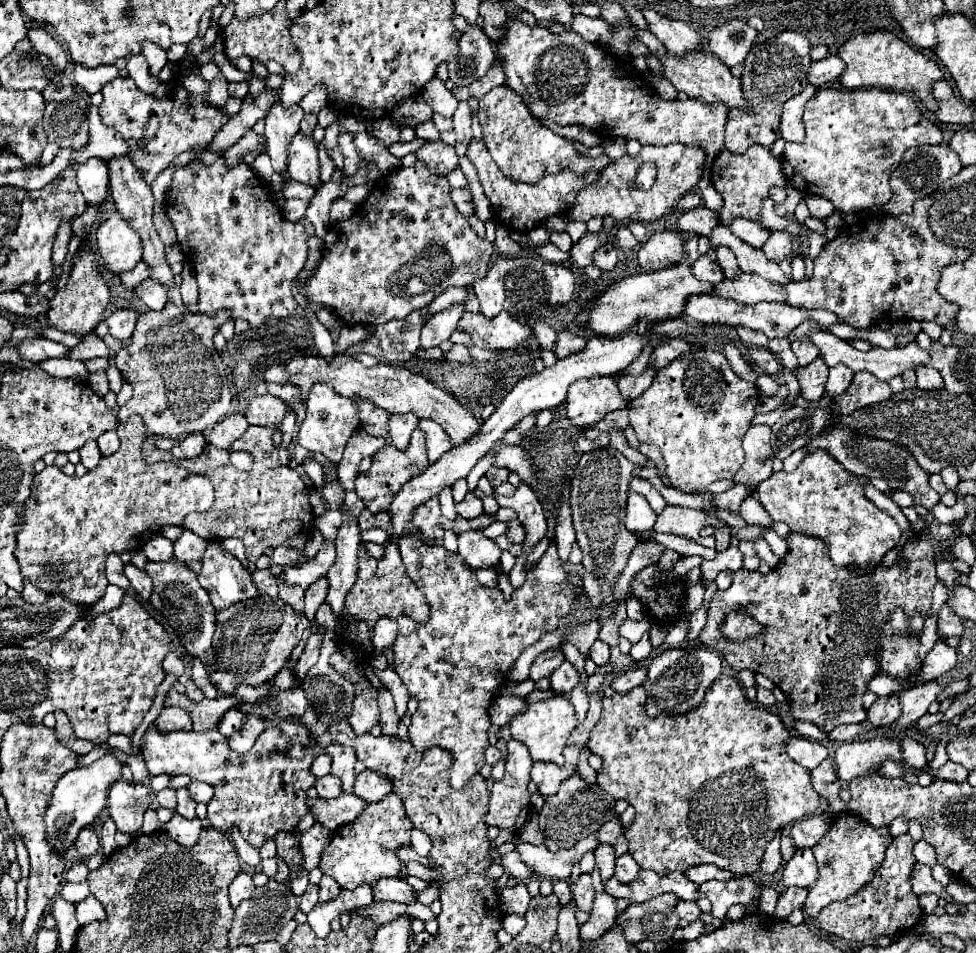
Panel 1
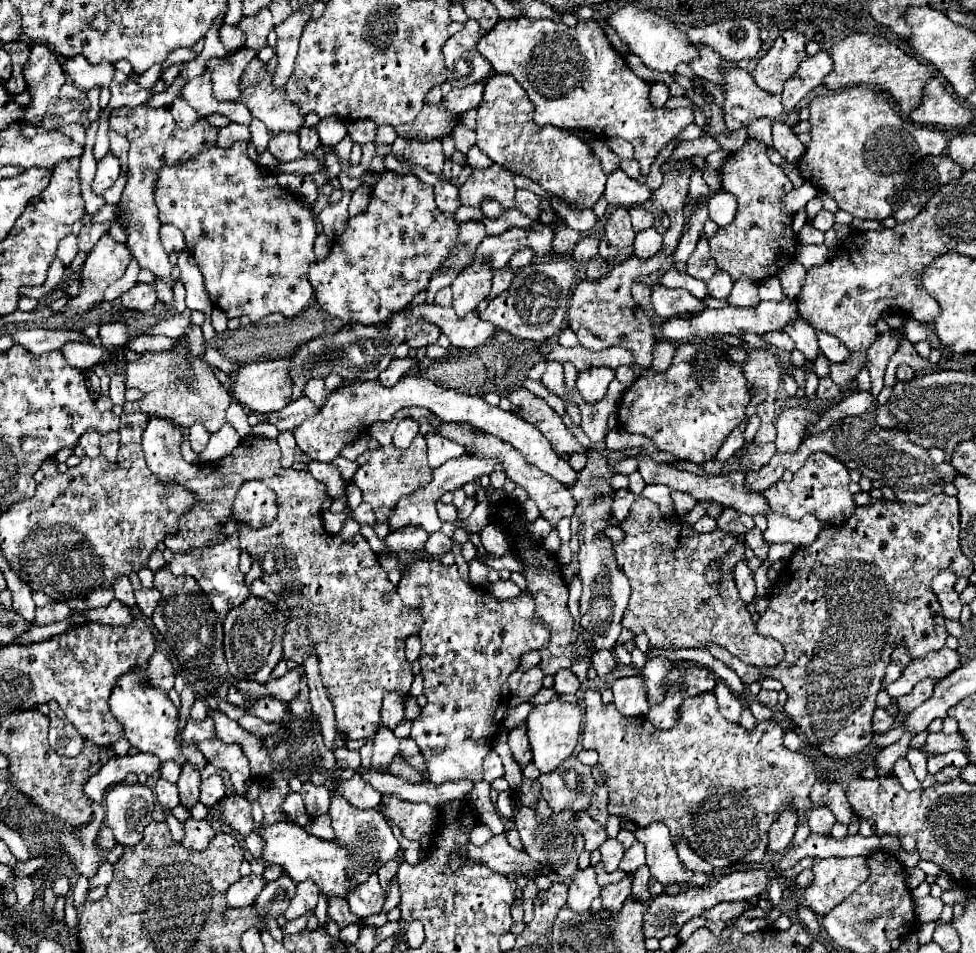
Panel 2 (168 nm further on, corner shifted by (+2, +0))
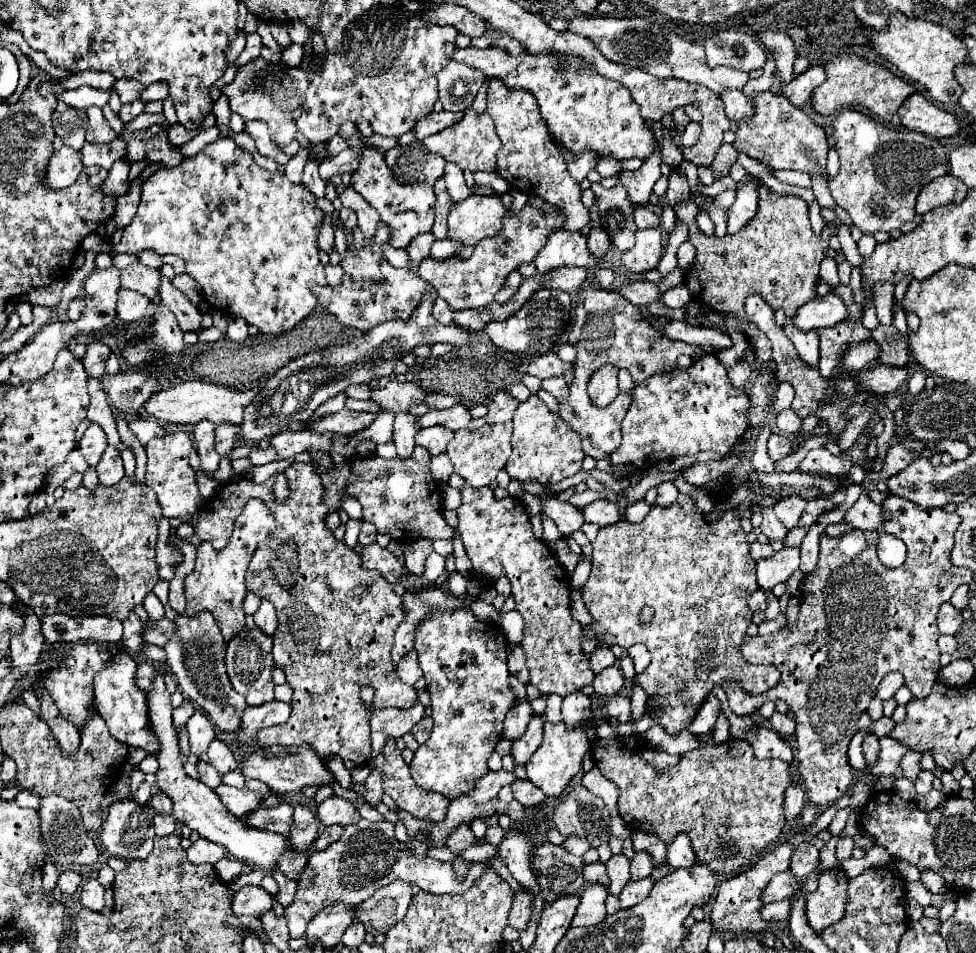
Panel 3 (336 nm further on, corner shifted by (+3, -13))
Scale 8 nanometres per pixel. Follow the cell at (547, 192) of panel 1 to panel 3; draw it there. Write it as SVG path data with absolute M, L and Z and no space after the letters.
M470 196L454 202L448 214L448 240L462 242L464 246L476 246L482 238L494 236L502 228L502 216L506 208L498 196Z

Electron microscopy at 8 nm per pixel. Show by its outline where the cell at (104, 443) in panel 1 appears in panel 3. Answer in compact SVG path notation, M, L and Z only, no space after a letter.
M108 446L106 452L102 454L102 460L96 466L98 480L102 486L114 486L124 478L124 466L120 452L114 446Z

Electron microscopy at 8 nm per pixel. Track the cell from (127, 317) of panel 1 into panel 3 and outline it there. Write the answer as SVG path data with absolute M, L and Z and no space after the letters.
M94 342L94 344L88 344L86 348L86 354L82 358L82 364L86 368L86 374L90 378L96 378L100 380L102 374L104 374L104 366L106 366L106 360L110 356L110 348L106 344L100 344L100 342Z

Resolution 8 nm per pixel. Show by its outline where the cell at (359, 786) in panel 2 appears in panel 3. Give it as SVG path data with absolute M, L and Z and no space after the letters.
M330 796L328 800L324 800L320 806L318 806L318 812L316 812L318 820L324 824L324 826L332 826L332 824L342 824L342 826L348 826L348 824L356 824L360 820L360 814L358 810L354 808L354 804L346 798L340 798L340 796Z

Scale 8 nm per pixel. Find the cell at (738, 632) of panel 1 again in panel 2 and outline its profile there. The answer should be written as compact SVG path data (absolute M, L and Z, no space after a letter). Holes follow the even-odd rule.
M637 497L635 505L631 507L631 515L619 525L625 531L625 539L621 543L615 543L615 555L617 555L617 565L623 569L631 583L631 599L623 615L623 627L631 629L635 635L637 633L647 633L651 647L701 647L705 649L709 643L717 643L725 647L729 653L739 657L741 661L755 665L755 667L771 667L777 665L783 659L783 647L779 641L773 637L763 637L761 633L755 633L755 623L751 619L751 613L747 605L741 601L737 587L731 579L731 569L735 563L743 561L745 555L745 545L737 541L735 535L727 535L719 529L713 533L695 533L693 527L683 519L683 517L669 517L665 519L659 513L659 507L645 499ZM647 517L659 519L657 527L651 527L647 523ZM723 559L723 573L721 573L721 583L717 587L707 585L703 573L709 561Z

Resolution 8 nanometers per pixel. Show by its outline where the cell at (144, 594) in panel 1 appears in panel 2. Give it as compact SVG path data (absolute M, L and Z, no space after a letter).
M141 587L135 591L135 599L137 599L137 607L141 609L141 613L145 617L151 617L155 605L159 603L161 595L157 593L157 589L147 589L147 587Z

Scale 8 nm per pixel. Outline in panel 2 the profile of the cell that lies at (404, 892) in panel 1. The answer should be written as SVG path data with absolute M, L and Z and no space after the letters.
M373 873L369 881L357 885L357 889L347 895L347 903L349 903L351 913L359 917L369 917L373 913L379 913L385 903L385 895L383 895L379 877Z

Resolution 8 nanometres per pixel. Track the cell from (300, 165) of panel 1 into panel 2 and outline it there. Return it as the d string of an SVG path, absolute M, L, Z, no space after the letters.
M279 133L271 137L269 151L277 155L281 161L295 161L303 159L305 153L299 149L299 135L297 133Z

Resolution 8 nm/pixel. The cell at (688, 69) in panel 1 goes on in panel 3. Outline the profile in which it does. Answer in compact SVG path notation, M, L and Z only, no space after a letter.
M764 92L758 94L754 100L756 114L752 120L738 124L734 148L750 158L768 164L774 170L796 170L810 176L826 174L826 156L830 146L824 128L816 126L800 108L792 106L784 96Z

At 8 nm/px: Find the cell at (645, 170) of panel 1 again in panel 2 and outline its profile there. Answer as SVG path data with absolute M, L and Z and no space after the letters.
M509 19L499 21L487 35L479 39L477 51L493 65L497 73L513 75L517 83L525 89L531 103L535 105L533 119L537 125L555 125L559 129L587 129L591 135L609 139L621 137L634 147L634 157L639 161L641 177L647 177L651 165L659 151L677 141L679 133L695 121L693 109L667 109L653 107L649 103L649 83L633 75L625 57L621 57L609 43L599 25L599 21L579 21L577 27L567 27L565 23L553 23L551 19Z

